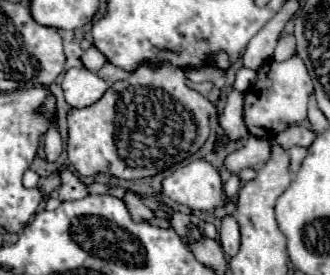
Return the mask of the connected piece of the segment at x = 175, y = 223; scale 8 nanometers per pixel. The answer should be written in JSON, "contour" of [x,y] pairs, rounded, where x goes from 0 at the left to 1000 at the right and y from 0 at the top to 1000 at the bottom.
{"contour":[[[527,771],[521,807],[515,807],[515,815],[521,815],[521,829],[552,858],[552,873],[558,873],[558,880],[570,880],[570,873],[564,873],[564,844],[570,844],[570,829],[564,829],[564,822],[570,822],[570,807],[576,807],[576,785],[564,785],[564,778],[552,778],[552,771]]]}

